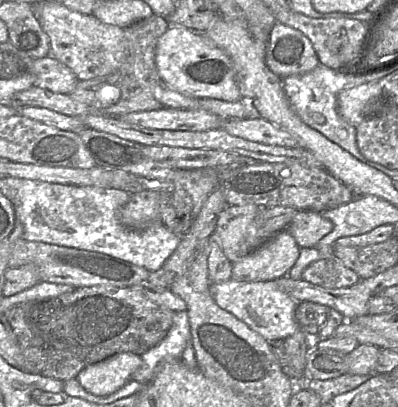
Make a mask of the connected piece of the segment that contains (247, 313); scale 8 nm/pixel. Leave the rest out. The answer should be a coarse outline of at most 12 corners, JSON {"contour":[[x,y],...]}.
{"contour":[[279,279],[211,283],[220,308],[267,341],[299,329]]}

